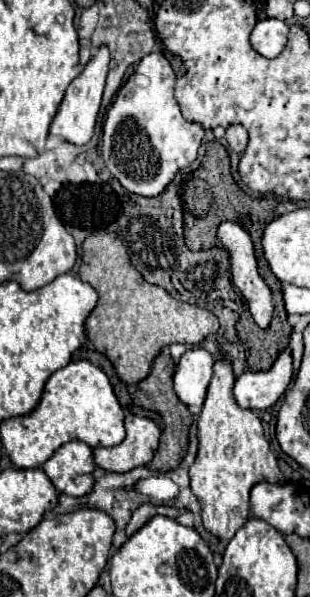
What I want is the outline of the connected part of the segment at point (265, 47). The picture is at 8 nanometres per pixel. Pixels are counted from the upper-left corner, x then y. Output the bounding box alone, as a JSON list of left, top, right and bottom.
[251,18,289,58]

